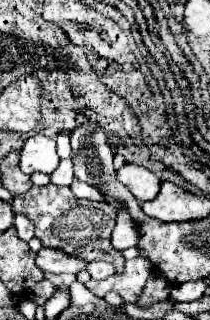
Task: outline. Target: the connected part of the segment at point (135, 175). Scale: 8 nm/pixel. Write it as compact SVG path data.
M123 164L121 170L117 172L117 180L129 188L129 192L139 200L139 202L147 202L151 198L155 198L159 194L161 182L159 178L149 172L143 166L137 164Z

